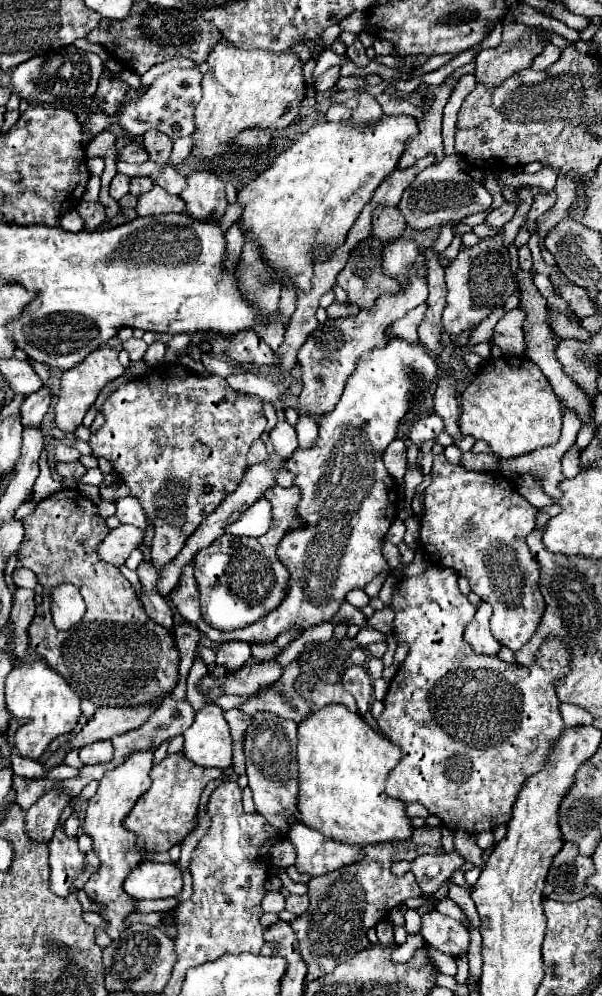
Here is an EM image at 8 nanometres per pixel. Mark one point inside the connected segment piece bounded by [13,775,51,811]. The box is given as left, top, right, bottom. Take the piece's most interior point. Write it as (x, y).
(26, 790)

